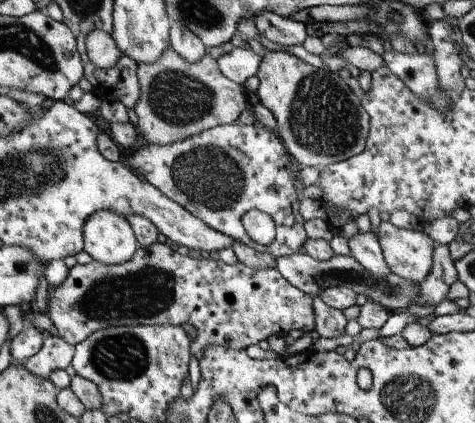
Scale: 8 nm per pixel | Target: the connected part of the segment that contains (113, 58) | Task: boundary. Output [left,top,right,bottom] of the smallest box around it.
[85,29,123,69]

